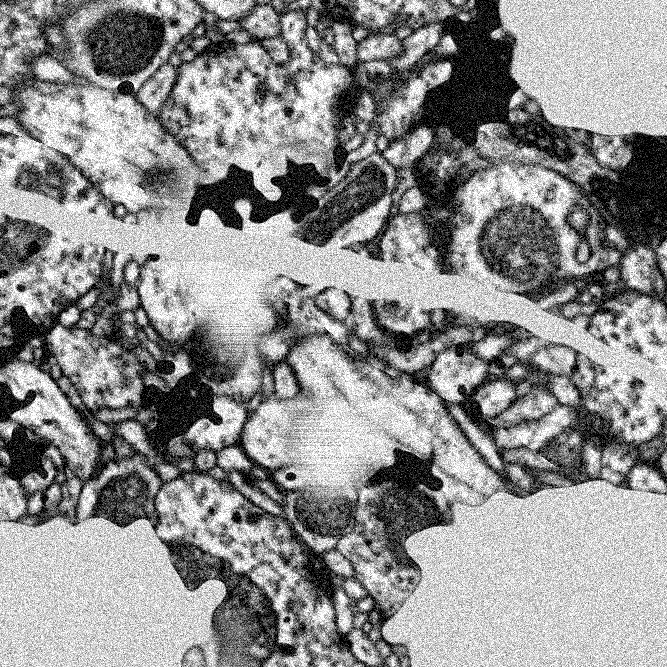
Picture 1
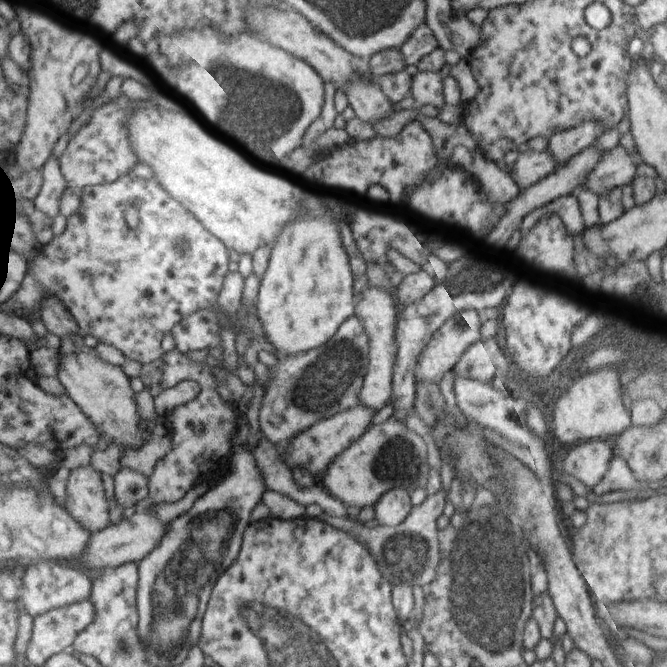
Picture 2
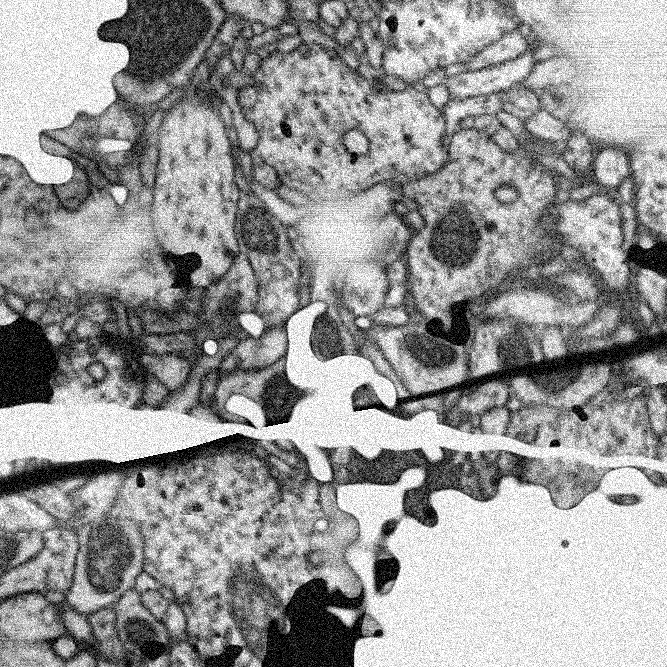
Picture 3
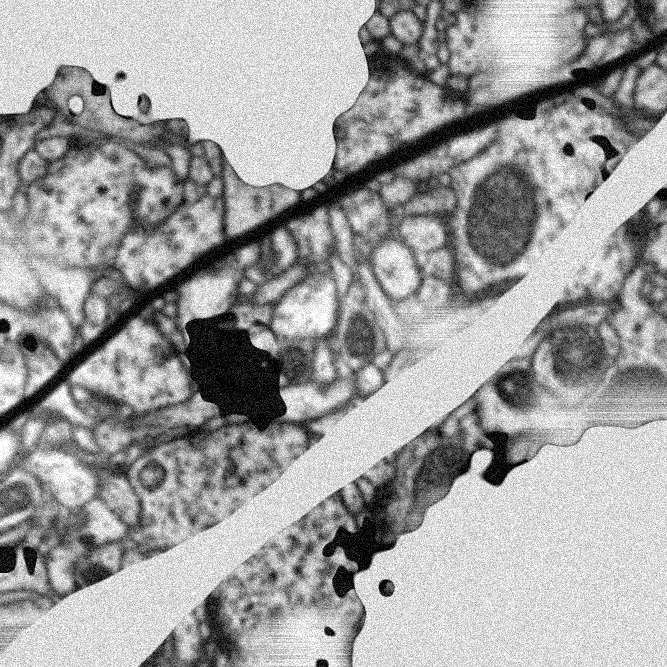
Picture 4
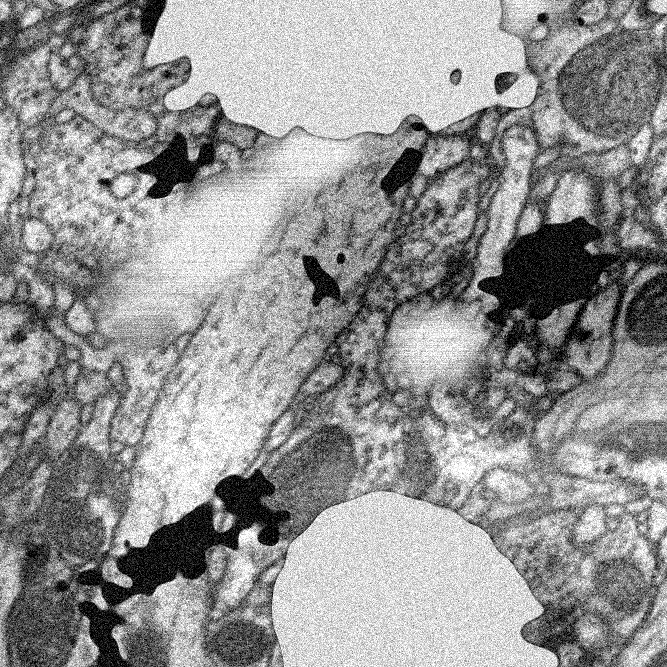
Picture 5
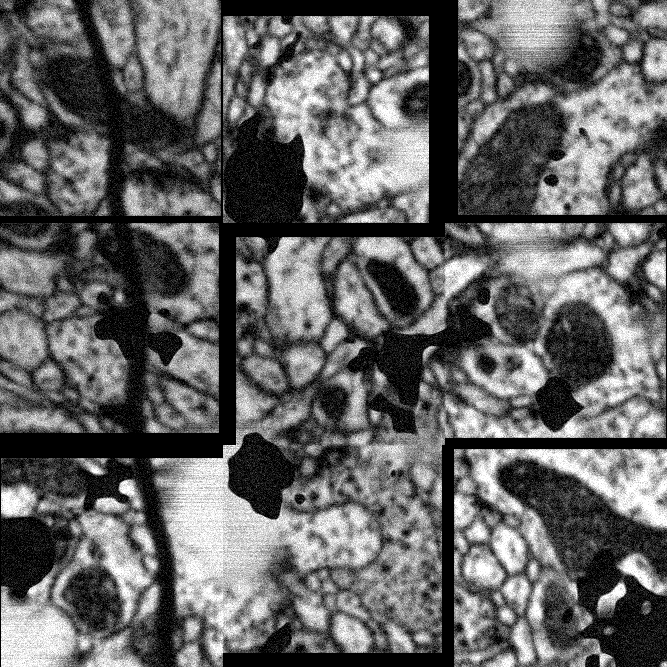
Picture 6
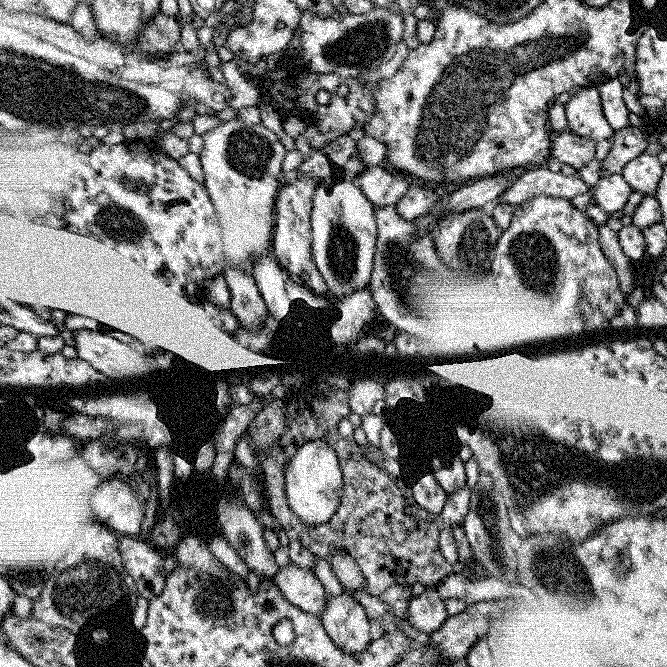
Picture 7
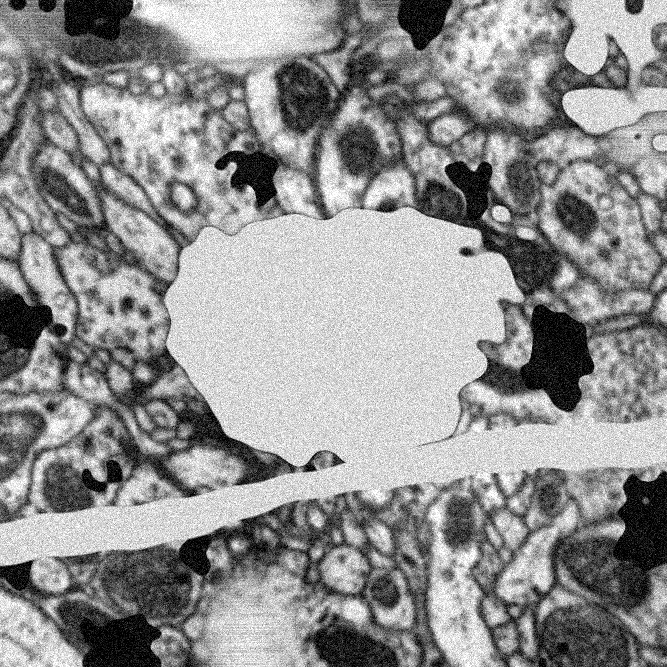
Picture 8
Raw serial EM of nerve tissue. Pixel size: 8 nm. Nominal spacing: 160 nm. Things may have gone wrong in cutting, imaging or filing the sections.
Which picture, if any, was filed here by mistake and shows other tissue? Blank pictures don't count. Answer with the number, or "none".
5

